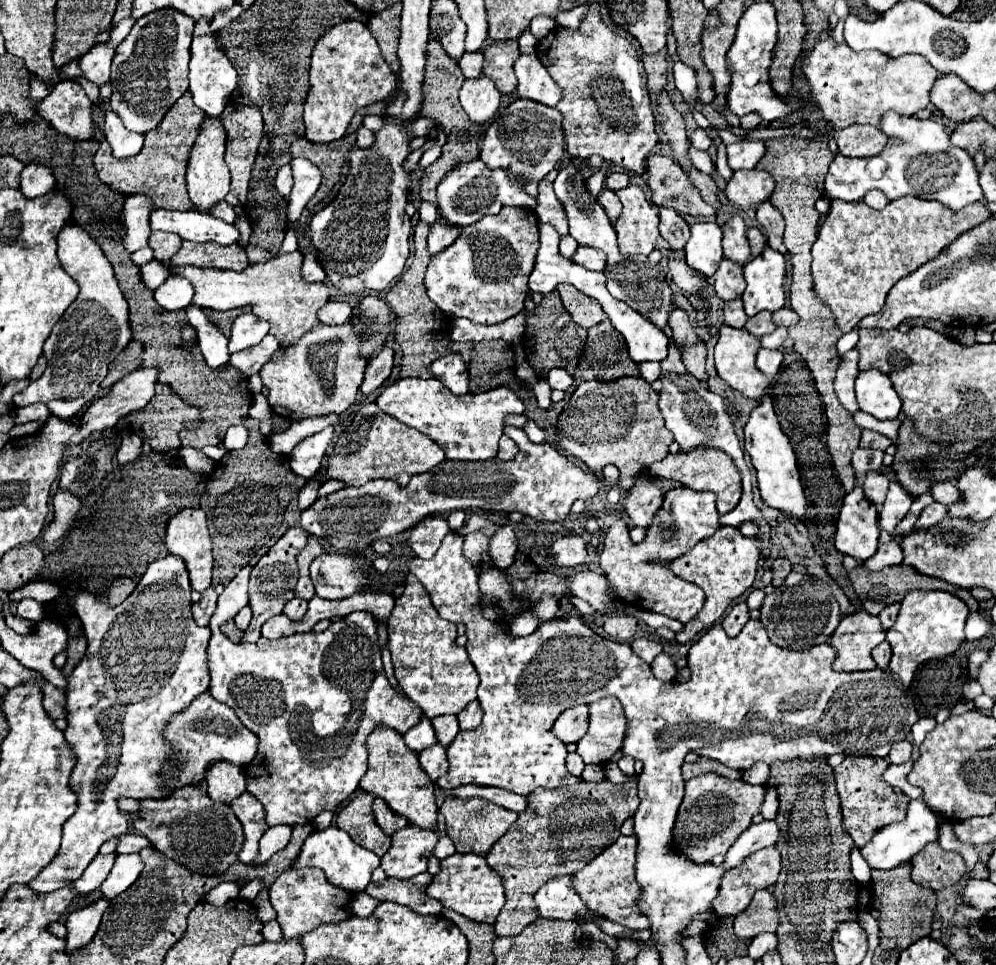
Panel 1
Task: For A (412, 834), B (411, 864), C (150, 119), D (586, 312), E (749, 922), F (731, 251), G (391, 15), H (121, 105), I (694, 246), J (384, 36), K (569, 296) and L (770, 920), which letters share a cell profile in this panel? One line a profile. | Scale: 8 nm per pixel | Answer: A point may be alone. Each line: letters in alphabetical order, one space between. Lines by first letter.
A B
C H
D K
E L
F
G J
I

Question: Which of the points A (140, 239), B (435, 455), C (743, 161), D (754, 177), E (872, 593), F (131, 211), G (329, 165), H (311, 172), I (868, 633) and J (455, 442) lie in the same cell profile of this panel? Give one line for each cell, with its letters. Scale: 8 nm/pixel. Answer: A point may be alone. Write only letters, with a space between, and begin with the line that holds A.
A F
B
C
D
E
G
H
I
J

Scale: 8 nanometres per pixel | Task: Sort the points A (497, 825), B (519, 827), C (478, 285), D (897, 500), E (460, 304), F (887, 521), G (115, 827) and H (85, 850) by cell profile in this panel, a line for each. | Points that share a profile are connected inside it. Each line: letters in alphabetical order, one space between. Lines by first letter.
A
B
C E
D F
G H

